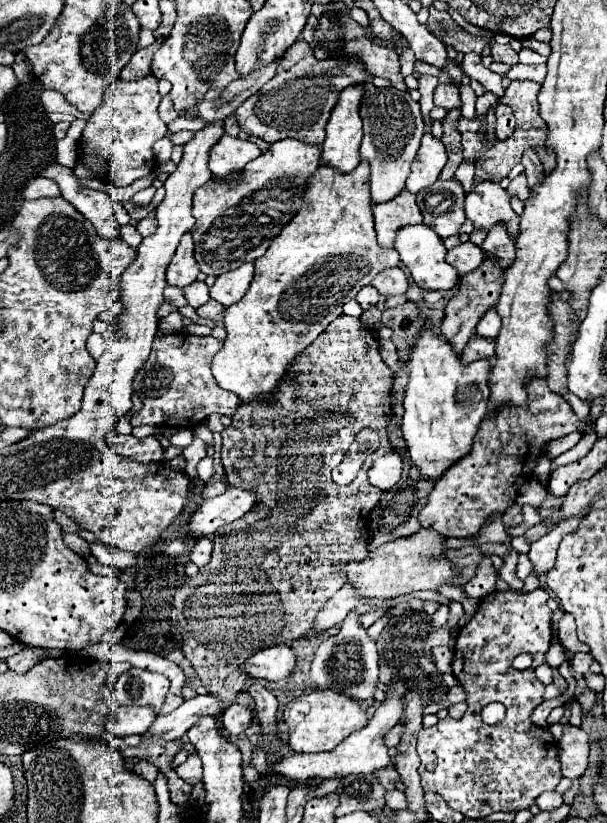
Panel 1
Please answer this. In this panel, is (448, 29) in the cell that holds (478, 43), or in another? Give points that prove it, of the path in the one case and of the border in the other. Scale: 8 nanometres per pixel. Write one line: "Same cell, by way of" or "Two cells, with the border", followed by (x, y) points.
Same cell, by way of (463, 37)

